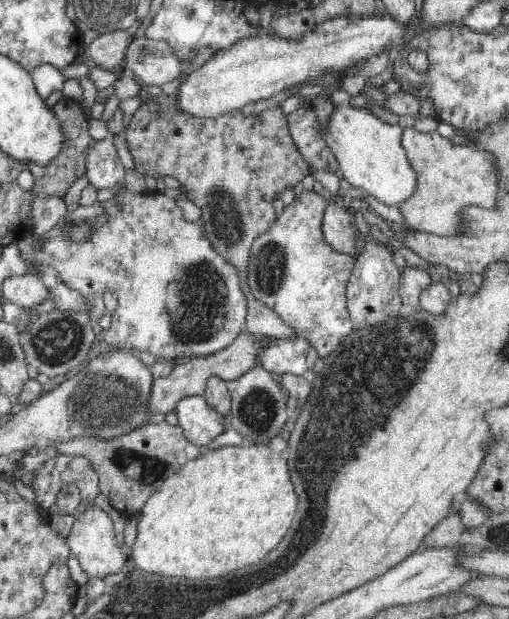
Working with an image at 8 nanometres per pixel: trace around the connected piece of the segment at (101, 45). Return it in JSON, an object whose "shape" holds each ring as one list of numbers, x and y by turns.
{"shape":[[116,29,112,32,99,34,87,48,87,56,94,65,109,71,123,69,128,42,132,31]]}

